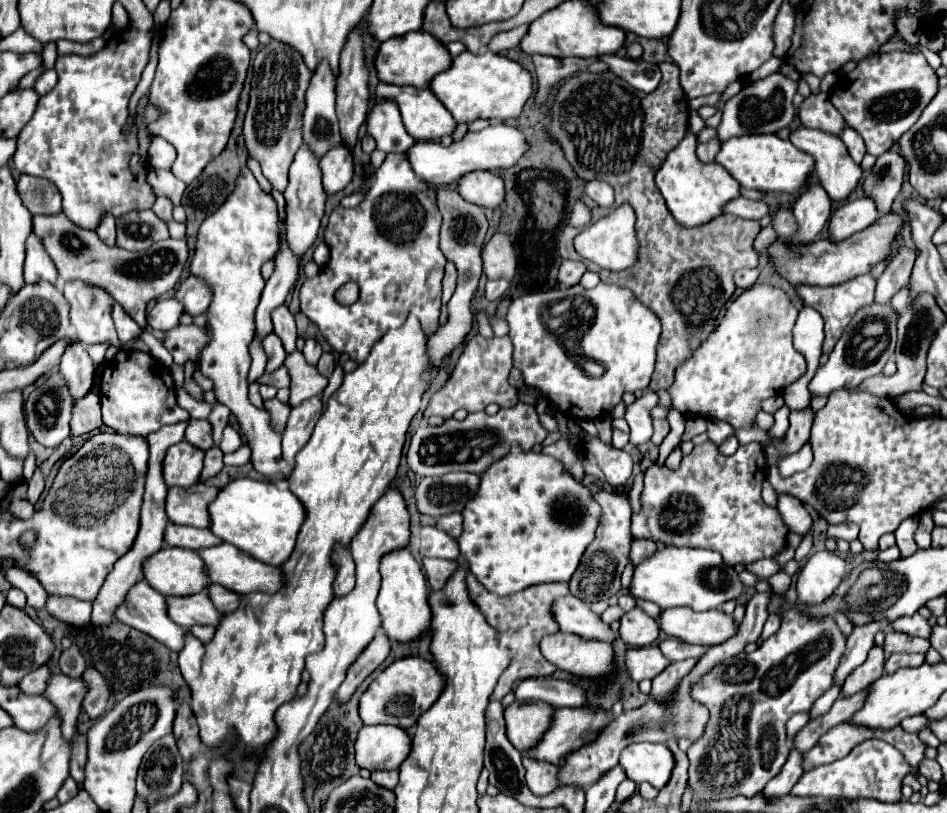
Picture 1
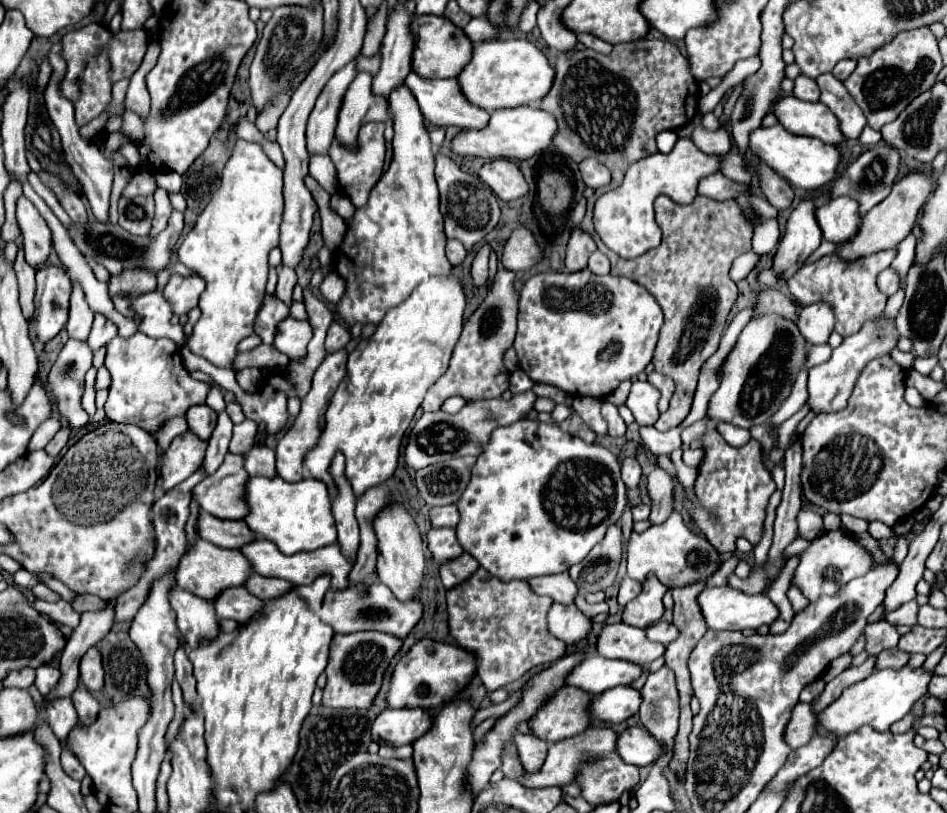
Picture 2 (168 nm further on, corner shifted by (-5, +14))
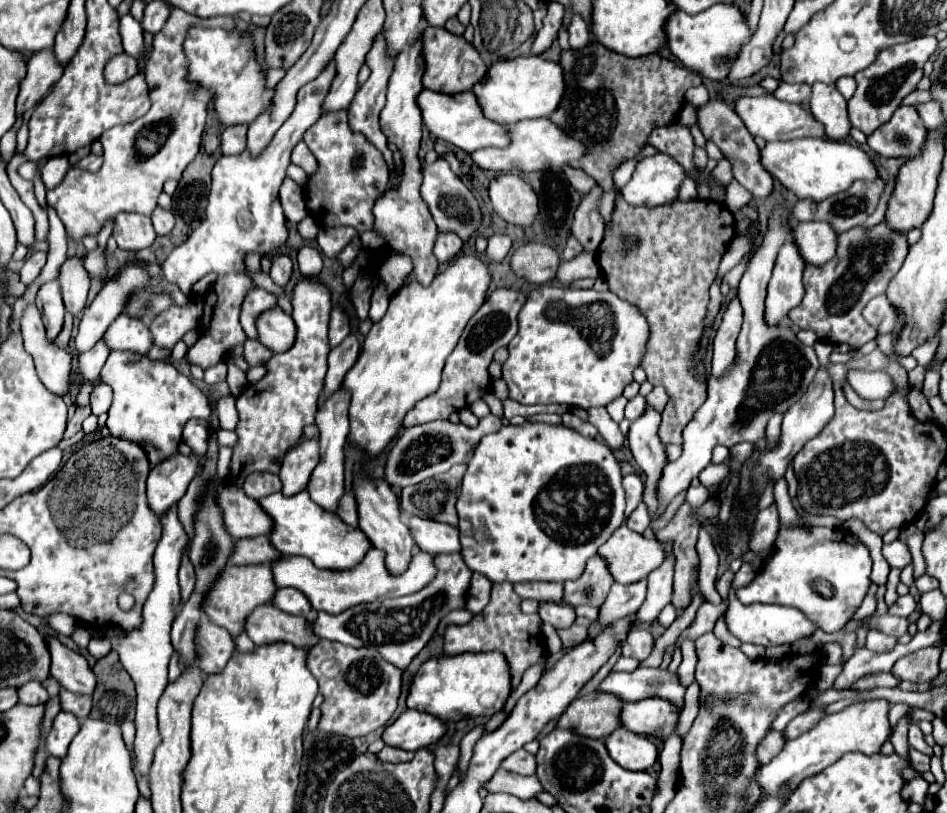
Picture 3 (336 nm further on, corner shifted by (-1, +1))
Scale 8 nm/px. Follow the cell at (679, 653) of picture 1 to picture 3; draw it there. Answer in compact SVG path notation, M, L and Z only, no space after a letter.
M635 628L629 632L629 636L625 638L623 642L623 648L621 648L621 656L629 656L629 658L635 658L635 660L645 660L651 650L653 650L653 636L643 630L643 628Z

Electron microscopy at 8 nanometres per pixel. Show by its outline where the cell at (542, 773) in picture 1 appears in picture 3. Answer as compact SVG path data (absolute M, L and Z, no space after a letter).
M517 750L513 752L511 756L507 756L501 766L509 772L515 772L515 774L521 774L521 776L531 776L537 768L537 762L535 762L535 756L525 752L525 750Z

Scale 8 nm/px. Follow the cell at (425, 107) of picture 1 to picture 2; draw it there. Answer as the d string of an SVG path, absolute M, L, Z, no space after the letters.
M411 71L405 79L405 85L413 93L415 101L419 103L419 109L421 109L425 121L435 127L457 125L461 129L481 129L489 121L489 113L485 109L475 107L465 101L465 97L461 95L461 89L457 85L457 79L423 79Z

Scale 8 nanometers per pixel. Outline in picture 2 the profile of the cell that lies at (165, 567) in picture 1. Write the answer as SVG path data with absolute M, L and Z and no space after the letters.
M197 539L197 541L193 541L193 545L187 545L185 553L179 559L179 565L175 571L175 583L177 583L177 587L181 587L201 599L213 601L221 589L243 585L241 581L245 581L249 573L251 573L251 565L237 549L233 549L233 551L221 549L209 541Z

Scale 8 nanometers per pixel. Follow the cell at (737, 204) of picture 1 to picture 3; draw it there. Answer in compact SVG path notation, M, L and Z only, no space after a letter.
M685 178L681 182L681 192L679 192L679 200L687 202L687 200L695 200L697 198L697 188L695 188L695 182L691 178Z

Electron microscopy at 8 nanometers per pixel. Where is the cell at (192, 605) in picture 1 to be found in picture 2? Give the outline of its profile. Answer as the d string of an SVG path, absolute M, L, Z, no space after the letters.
M229 587L223 589L215 599L215 613L219 619L233 619L237 623L245 623L251 619L263 601L253 597L245 587Z

